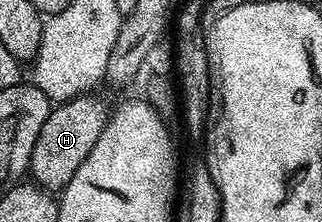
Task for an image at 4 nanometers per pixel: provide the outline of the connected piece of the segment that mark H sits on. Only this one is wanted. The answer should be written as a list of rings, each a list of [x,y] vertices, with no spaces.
[[[81,95],[57,104],[46,123],[42,123],[42,131],[38,131],[38,143],[34,143],[28,164],[31,180],[35,184],[49,191],[63,191],[70,179],[74,179],[74,171],[82,167],[86,155],[94,151],[94,143],[98,143],[98,135],[102,135],[108,122],[110,105],[102,98],[92,96],[96,95]]]

